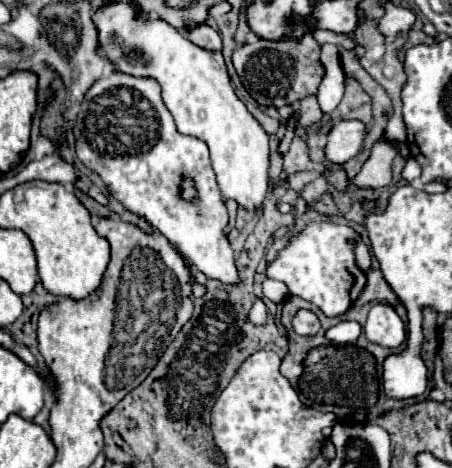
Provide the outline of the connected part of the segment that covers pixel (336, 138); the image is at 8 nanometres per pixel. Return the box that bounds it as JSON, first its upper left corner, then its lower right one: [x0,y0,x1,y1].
[324,121,366,165]

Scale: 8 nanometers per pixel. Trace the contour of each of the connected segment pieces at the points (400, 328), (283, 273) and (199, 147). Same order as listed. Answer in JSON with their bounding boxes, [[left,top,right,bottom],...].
[[364,303,406,349],[266,221,366,317],[74,73,238,283]]

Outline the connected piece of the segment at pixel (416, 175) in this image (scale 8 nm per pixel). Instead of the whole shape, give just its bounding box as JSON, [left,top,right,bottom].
[402,157,420,183]

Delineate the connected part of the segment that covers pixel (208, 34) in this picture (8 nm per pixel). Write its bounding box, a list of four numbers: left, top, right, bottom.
[188,25,222,51]

